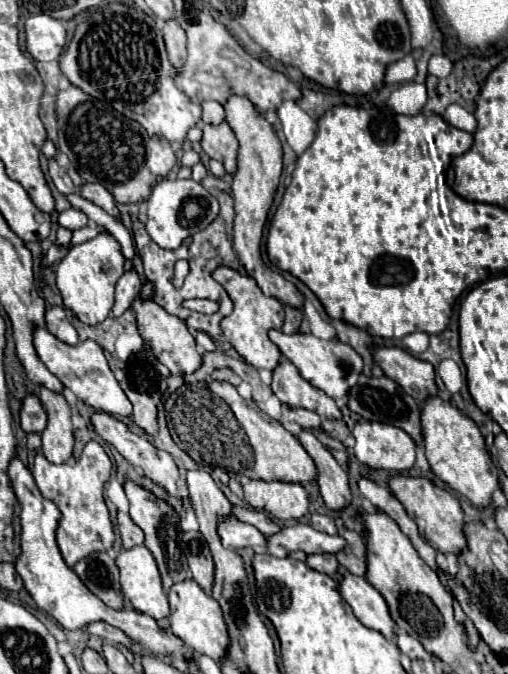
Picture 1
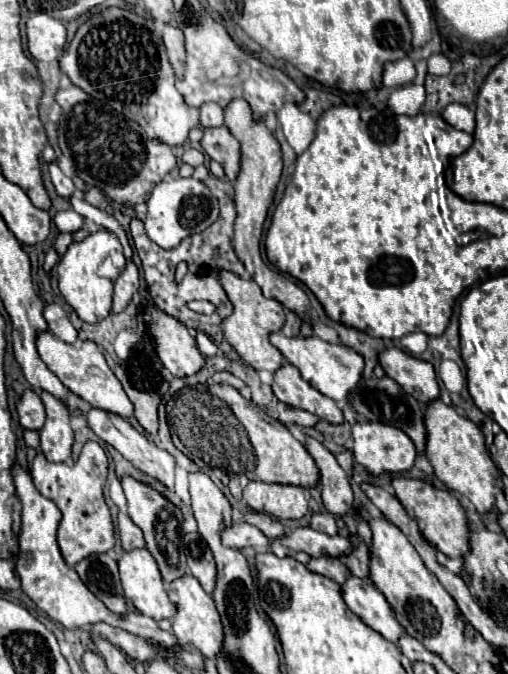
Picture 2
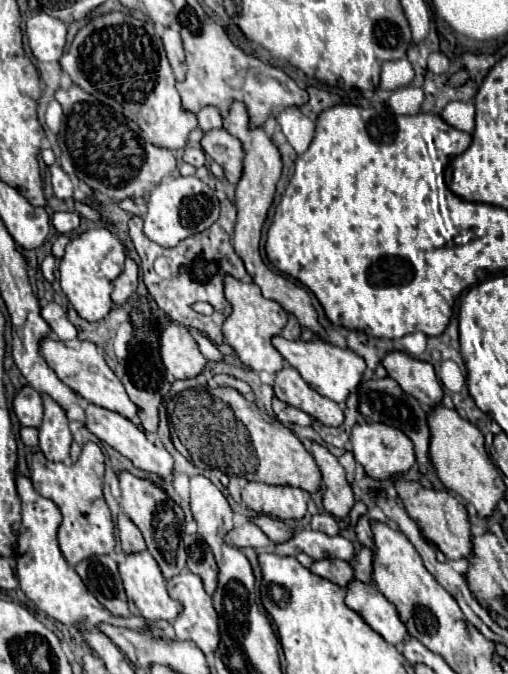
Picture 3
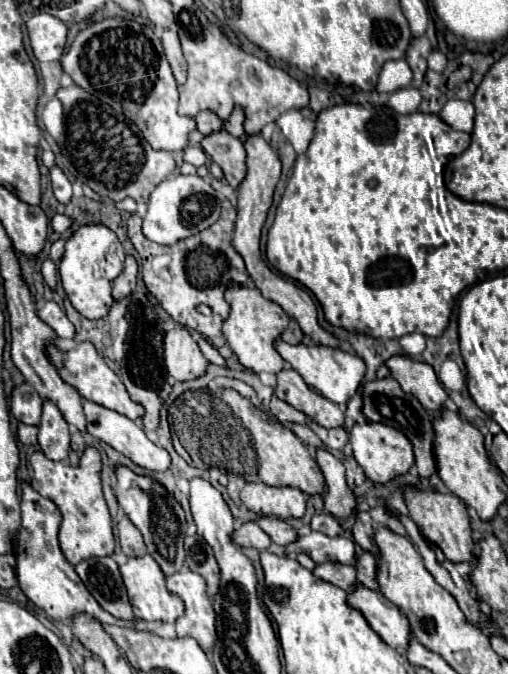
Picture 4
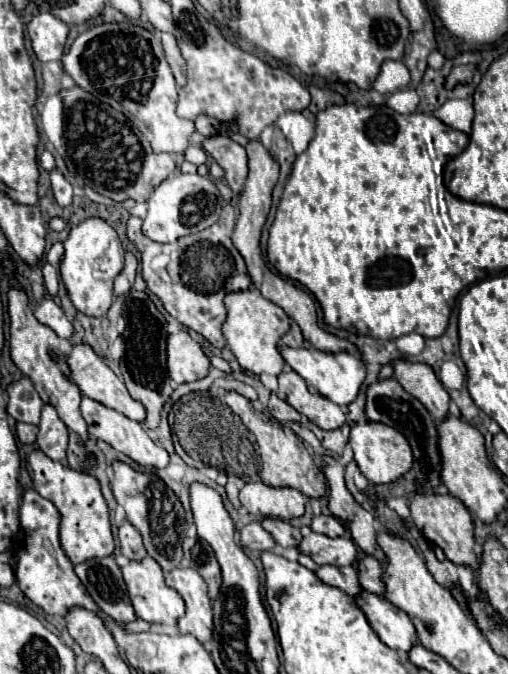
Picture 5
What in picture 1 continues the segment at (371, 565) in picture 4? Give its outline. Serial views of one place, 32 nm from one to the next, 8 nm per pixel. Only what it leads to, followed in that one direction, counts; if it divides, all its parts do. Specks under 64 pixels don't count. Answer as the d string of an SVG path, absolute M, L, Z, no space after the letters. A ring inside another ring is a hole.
M346 530L342 536L346 538L348 546L342 552L338 552L338 556L336 556L338 562L346 570L350 570L352 574L364 576L366 574L366 548L364 548L364 538L358 532L354 532L354 530Z

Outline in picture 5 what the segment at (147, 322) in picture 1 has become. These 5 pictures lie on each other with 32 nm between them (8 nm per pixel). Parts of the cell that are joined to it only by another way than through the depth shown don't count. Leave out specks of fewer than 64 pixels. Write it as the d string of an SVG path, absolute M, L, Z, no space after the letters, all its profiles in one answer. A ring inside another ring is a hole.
M178 332L168 338L168 372L176 384L196 382L206 378L210 358L188 332Z

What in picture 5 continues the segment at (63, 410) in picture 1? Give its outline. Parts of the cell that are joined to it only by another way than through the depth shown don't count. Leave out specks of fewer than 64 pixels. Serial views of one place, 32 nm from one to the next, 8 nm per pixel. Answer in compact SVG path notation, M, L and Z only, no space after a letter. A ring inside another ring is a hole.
M46 404L42 408L42 420L38 424L40 432L38 432L38 446L40 450L50 456L52 460L66 460L66 446L68 446L68 428L64 426L64 422L58 418L56 410Z

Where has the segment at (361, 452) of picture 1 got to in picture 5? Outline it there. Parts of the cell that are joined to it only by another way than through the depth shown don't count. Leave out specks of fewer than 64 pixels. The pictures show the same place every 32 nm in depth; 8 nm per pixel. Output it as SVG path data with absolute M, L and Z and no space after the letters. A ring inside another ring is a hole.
M382 422L356 424L350 432L350 446L354 450L354 460L360 468L360 472L374 484L394 482L400 476L404 476L412 466L412 450L408 446L406 438L398 430L394 430Z

